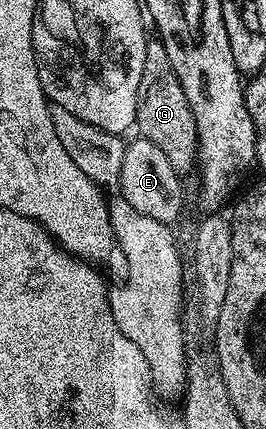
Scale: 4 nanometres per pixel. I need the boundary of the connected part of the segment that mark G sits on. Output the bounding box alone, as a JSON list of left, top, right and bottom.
[135,36,199,176]

